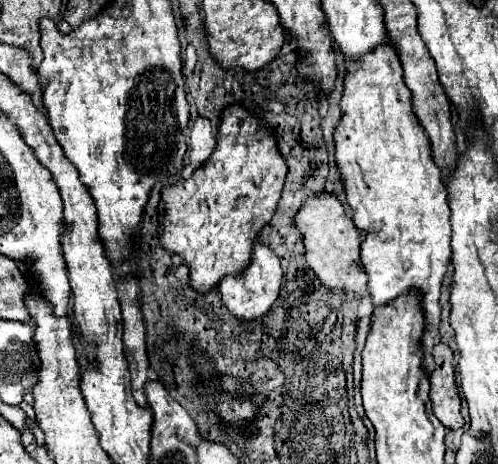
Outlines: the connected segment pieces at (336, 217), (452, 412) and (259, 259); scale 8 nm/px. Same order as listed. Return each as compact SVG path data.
M334 194L310 196L294 216L292 224L298 232L302 232L306 262L322 280L322 284L350 288L356 294L366 294L366 276L360 264L360 240L364 236L360 236L360 230L356 230Z
M436 344L434 348L436 370L430 376L430 400L436 418L448 428L456 430L464 426L464 418L460 414L460 396L454 384L452 370L452 350L446 344Z
M256 242L254 244L254 250L252 250L252 260L250 264L238 274L226 274L222 280L220 280L220 294L222 294L222 300L226 302L228 310L242 318L242 320L254 320L258 316L264 316L270 306L274 304L274 300L278 298L278 292L280 292L280 286L284 282L284 274L282 274L282 266L280 266L280 258L262 242Z

